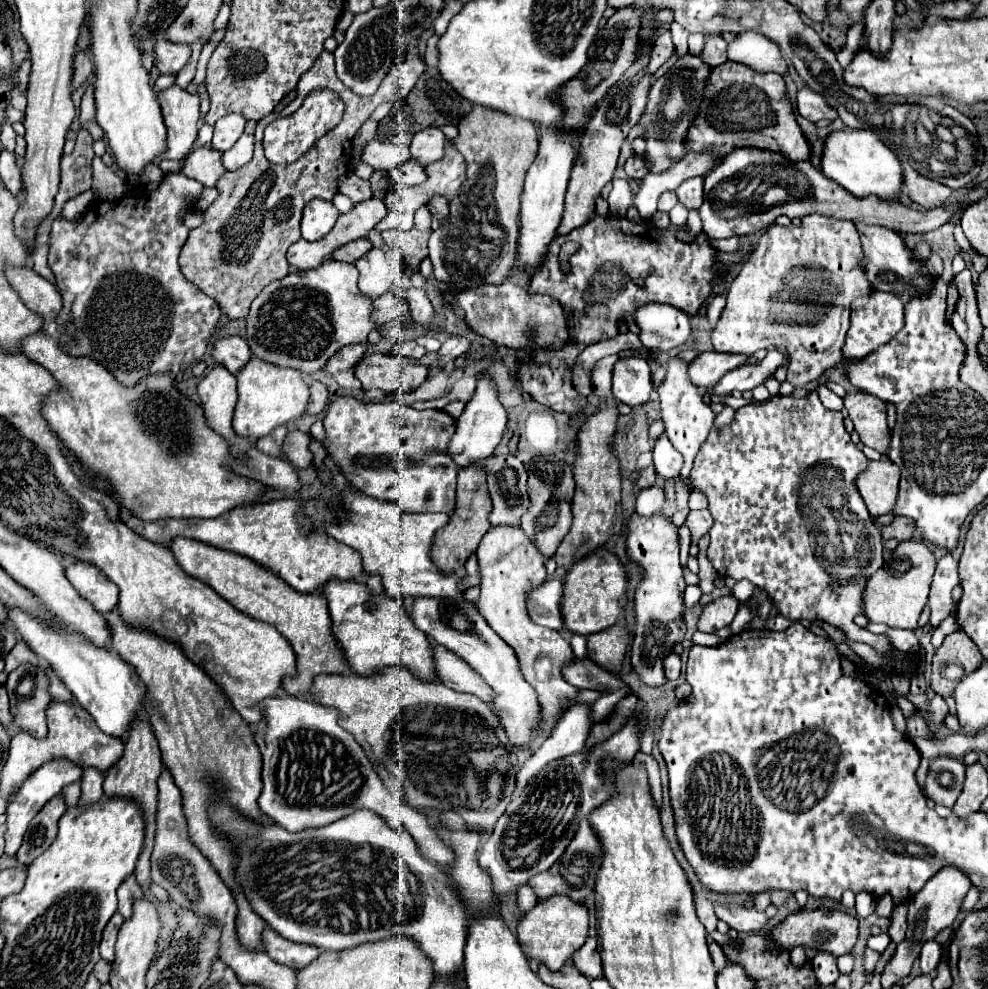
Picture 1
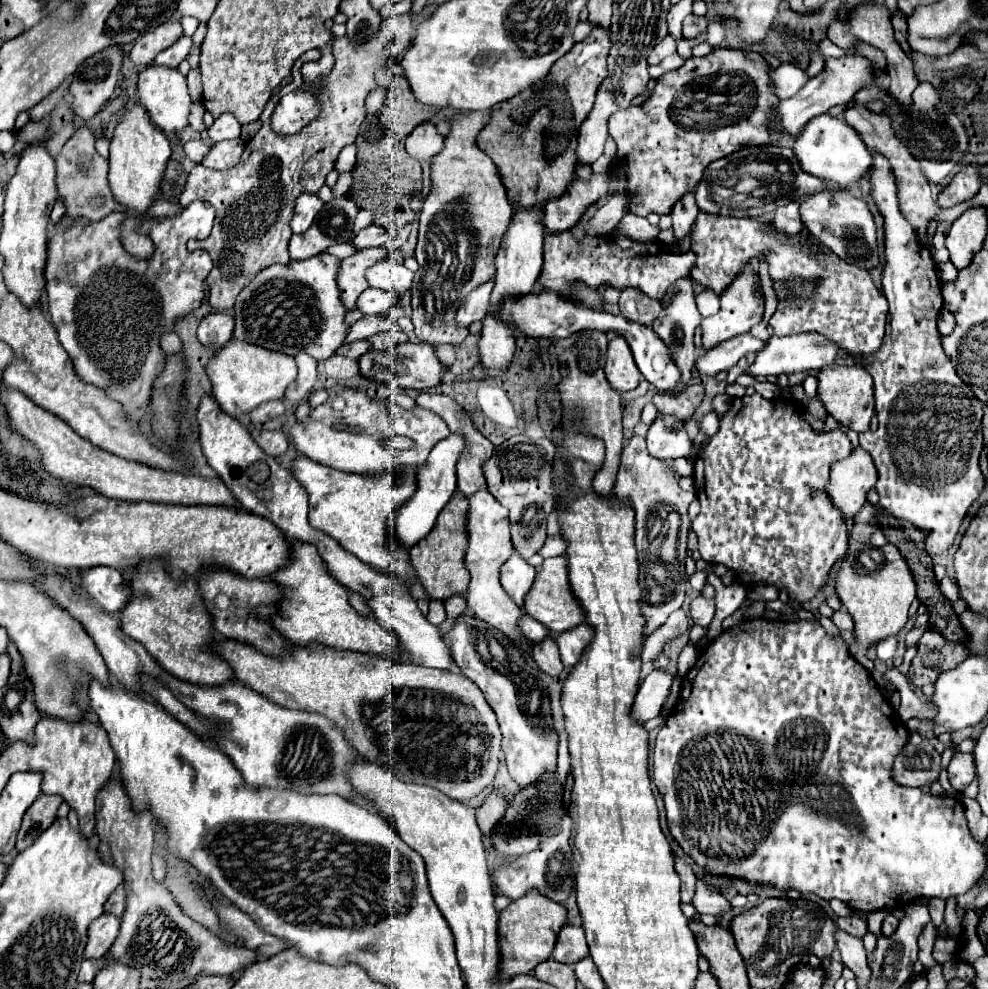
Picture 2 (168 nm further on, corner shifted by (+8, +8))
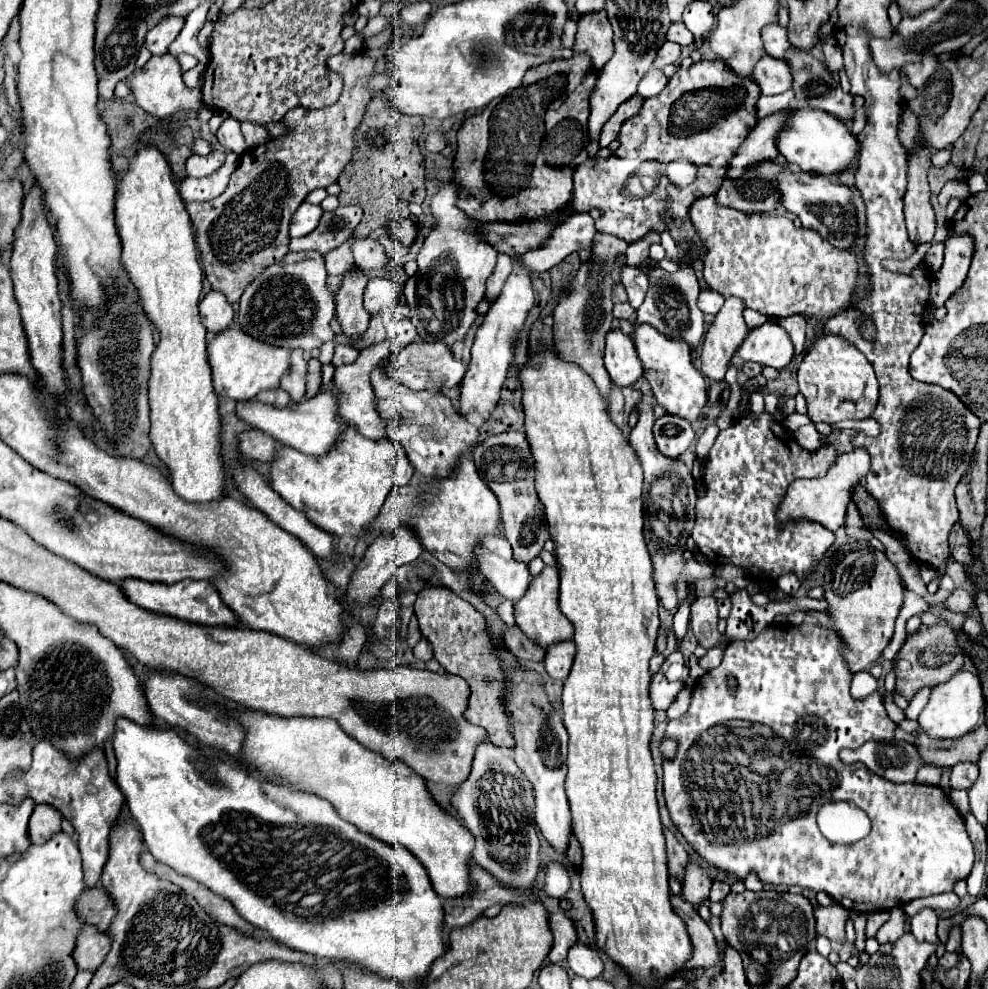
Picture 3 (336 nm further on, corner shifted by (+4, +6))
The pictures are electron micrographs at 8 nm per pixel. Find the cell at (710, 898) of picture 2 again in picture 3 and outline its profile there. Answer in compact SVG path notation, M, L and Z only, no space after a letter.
M690 859L682 885L682 897L692 905L702 905L710 897L710 887L712 879L708 877L708 873L700 867L698 861Z

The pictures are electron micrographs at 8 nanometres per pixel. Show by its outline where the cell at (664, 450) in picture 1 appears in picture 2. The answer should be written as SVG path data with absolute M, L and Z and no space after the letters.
M658 415L646 435L652 457L672 461L676 457L692 457L692 439L684 431L684 423L674 415Z

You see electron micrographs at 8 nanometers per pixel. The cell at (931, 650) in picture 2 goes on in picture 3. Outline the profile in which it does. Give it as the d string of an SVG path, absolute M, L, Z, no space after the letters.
M934 625L934 627L920 627L914 635L908 635L904 647L900 649L898 657L894 659L896 669L896 687L894 693L902 695L906 701L912 701L912 697L924 687L936 687L944 681L948 681L956 671L962 669L964 657L960 653L960 647L956 643L956 633L950 625Z

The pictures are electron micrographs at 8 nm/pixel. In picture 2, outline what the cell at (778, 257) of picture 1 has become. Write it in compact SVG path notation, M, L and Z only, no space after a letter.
M746 267L746 271L740 277L736 277L736 281L720 295L720 303L722 303L722 307L716 315L702 319L702 347L704 349L712 349L726 339L732 339L740 333L750 331L752 325L762 323L762 319L764 319L764 297L760 293L758 277L752 273L750 267Z

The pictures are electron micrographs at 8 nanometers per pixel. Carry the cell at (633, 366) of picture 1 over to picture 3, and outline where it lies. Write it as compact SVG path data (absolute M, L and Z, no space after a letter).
M612 329L606 337L606 371L612 377L612 383L620 389L634 385L642 377L642 365L636 357L630 335L624 335L620 329Z

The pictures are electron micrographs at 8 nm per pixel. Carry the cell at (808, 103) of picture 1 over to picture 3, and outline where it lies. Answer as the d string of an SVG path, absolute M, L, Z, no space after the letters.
M764 55L758 61L752 77L760 85L762 95L784 93L784 91L788 91L792 87L792 81L794 81L788 63L780 61L780 59L774 59L770 55Z

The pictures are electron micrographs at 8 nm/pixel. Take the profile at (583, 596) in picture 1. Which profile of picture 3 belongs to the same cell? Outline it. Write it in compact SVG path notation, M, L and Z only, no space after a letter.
M544 567L544 571L530 581L528 593L520 601L514 603L514 615L516 615L518 627L540 647L548 647L552 643L572 639L572 623L564 617L564 613L560 613L560 607L558 607L558 571L556 571L556 567Z

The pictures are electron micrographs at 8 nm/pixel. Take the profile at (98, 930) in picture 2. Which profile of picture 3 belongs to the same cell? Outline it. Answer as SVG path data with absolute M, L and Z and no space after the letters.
M86 925L84 933L80 933L80 941L76 941L76 965L78 969L94 971L102 959L108 955L112 947L112 937L106 931L100 931L96 925Z

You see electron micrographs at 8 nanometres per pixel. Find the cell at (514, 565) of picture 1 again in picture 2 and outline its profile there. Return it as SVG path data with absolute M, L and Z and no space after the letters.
M480 489L476 495L468 499L468 519L466 519L466 533L468 533L468 549L464 553L464 567L470 571L470 585L468 585L468 611L472 611L478 619L486 621L488 625L500 629L512 641L524 643L526 651L530 653L530 641L522 637L516 619L522 615L518 605L508 597L508 593L500 585L500 565L514 553L510 543L508 531L508 509L502 507L490 491Z

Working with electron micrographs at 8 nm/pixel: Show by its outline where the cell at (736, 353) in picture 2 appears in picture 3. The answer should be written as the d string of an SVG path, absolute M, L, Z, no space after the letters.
M764 323L748 333L736 357L760 365L788 365L794 357L794 345L778 323Z

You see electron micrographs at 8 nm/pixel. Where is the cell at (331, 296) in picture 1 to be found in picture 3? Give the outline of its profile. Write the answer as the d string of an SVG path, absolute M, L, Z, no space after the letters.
M288 253L284 261L270 265L256 277L240 297L238 325L250 337L274 347L312 351L334 341L330 321L336 317L334 297L328 289L328 273L324 255L320 253Z

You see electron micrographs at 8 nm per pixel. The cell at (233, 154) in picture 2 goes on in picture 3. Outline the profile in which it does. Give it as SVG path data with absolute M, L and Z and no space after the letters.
M212 151L206 157L192 155L186 161L186 175L188 177L206 177L206 175L214 173L218 167L222 167L224 159L226 159L226 153L224 151Z

